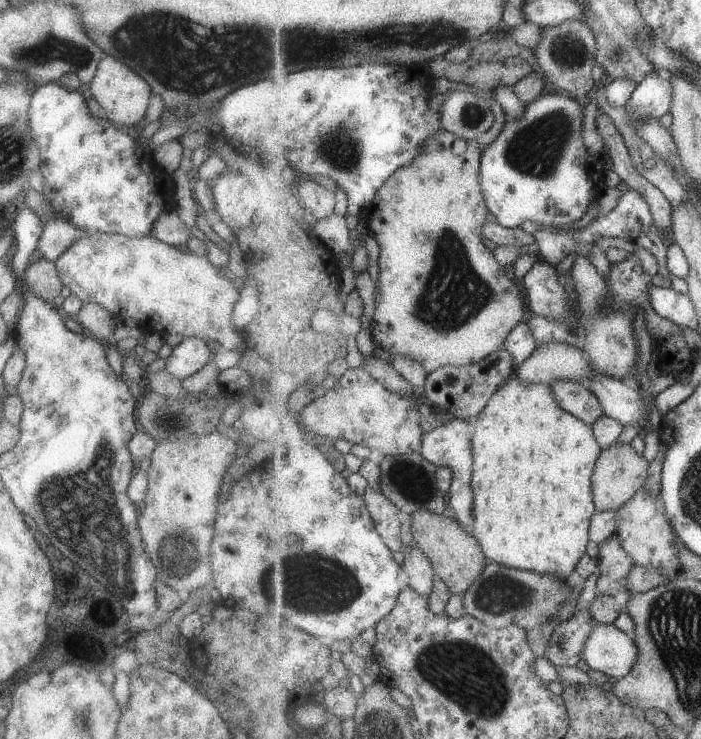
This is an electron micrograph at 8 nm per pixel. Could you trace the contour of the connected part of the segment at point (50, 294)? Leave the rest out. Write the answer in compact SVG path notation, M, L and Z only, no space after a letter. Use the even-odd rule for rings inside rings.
M45 259L28 266L22 285L50 303L61 294L63 288L55 264Z

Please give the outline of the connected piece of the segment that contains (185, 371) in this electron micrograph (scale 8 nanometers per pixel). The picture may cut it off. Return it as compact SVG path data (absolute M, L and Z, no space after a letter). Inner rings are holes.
M189 337L174 347L166 359L165 371L182 382L204 368L212 356L204 339Z

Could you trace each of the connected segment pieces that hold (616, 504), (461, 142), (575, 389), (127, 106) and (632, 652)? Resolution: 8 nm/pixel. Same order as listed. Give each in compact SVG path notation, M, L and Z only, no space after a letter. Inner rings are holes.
M613 444L600 458L593 477L593 492L598 511L618 511L636 497L648 483L652 464L643 454L638 455L634 446Z
M443 128L437 138L431 139L425 145L425 148L421 151L421 156L414 160L411 166L398 170L394 177L390 178L385 186L382 186L377 201L369 209L364 210L363 213L363 220L367 221L366 236L370 238L368 246L381 247L377 293L374 294L377 305L372 338L377 346L384 351L420 362L429 374L446 366L462 367L488 359L488 356L498 353L504 348L510 334L521 324L522 320L526 320L528 310L526 304L528 302L525 300L525 294L521 286L518 286L515 280L512 281L512 278L508 278L508 274L502 270L503 265L497 260L493 250L490 250L484 244L484 226L488 221L489 204L481 186L483 154L480 146L478 146L478 140L466 141L464 138L459 138L456 134L451 134Z
M555 381L551 384L551 390L566 411L590 425L606 416L601 399L577 381Z
M106 55L99 63L95 78L90 84L92 95L104 111L104 118L120 126L136 126L146 115L152 90L150 86L128 66L122 65L116 58Z
M600 625L590 638L584 660L591 669L624 679L638 665L641 651L638 642L614 625Z

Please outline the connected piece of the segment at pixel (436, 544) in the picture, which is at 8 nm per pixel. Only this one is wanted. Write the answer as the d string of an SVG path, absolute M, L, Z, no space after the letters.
M427 509L417 511L412 519L416 543L428 552L438 574L450 585L449 588L454 595L466 594L474 582L482 577L489 564L482 544L475 538L474 534L464 532L464 528L458 519L448 518L448 516Z

